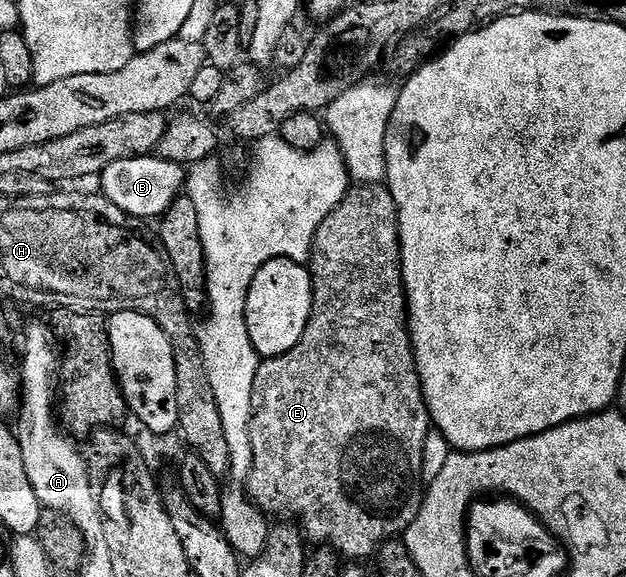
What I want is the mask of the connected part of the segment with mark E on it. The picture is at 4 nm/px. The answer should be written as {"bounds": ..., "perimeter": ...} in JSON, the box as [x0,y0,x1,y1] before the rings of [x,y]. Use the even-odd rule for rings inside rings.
{"bounds":[244,184,432,560],"perimeter":[[[363,184],[361,186],[351,187],[349,193],[342,199],[340,206],[336,206],[336,210],[332,210],[332,214],[328,214],[328,218],[324,218],[324,222],[320,222],[320,230],[316,230],[316,238],[312,255],[308,261],[310,269],[310,281],[314,287],[314,305],[312,306],[312,314],[308,326],[304,330],[304,334],[300,338],[300,342],[296,342],[296,346],[292,346],[292,350],[288,350],[288,354],[266,358],[259,363],[256,370],[256,378],[252,386],[252,402],[254,403],[254,413],[250,419],[250,441],[252,442],[252,466],[250,467],[250,475],[244,481],[244,487],[247,488],[249,499],[252,501],[255,508],[267,517],[280,516],[276,518],[288,518],[290,514],[294,517],[304,531],[304,536],[307,541],[314,546],[327,546],[333,548],[338,553],[339,557],[350,560],[366,560],[375,555],[378,549],[386,543],[387,540],[392,540],[401,537],[412,526],[412,522],[416,518],[416,514],[420,514],[422,509],[422,498],[424,495],[424,481],[422,478],[422,451],[424,450],[424,438],[428,438],[428,434],[432,431],[432,421],[430,419],[430,411],[426,409],[426,399],[422,393],[422,383],[420,382],[420,374],[416,366],[416,358],[414,357],[414,347],[410,341],[410,317],[406,306],[406,287],[402,284],[402,243],[398,237],[398,207],[392,198],[389,187],[382,184]]]}

